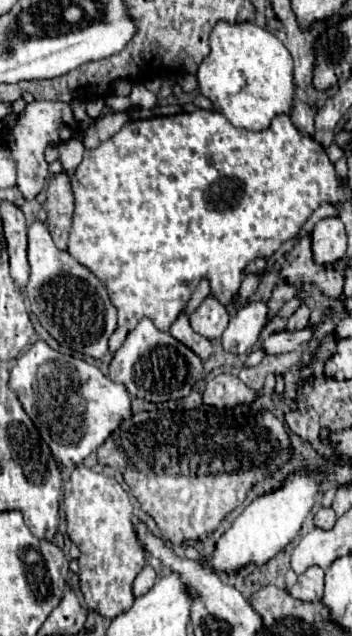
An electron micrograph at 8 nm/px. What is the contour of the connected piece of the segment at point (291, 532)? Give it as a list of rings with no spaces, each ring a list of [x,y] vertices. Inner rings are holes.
[[[300,473],[290,477],[282,489],[252,501],[244,509],[244,513],[234,521],[234,525],[220,537],[208,565],[212,569],[234,573],[250,563],[262,565],[268,559],[272,559],[298,535],[304,519],[308,517],[314,505],[314,497],[318,493],[320,481],[322,481],[322,473]]]

